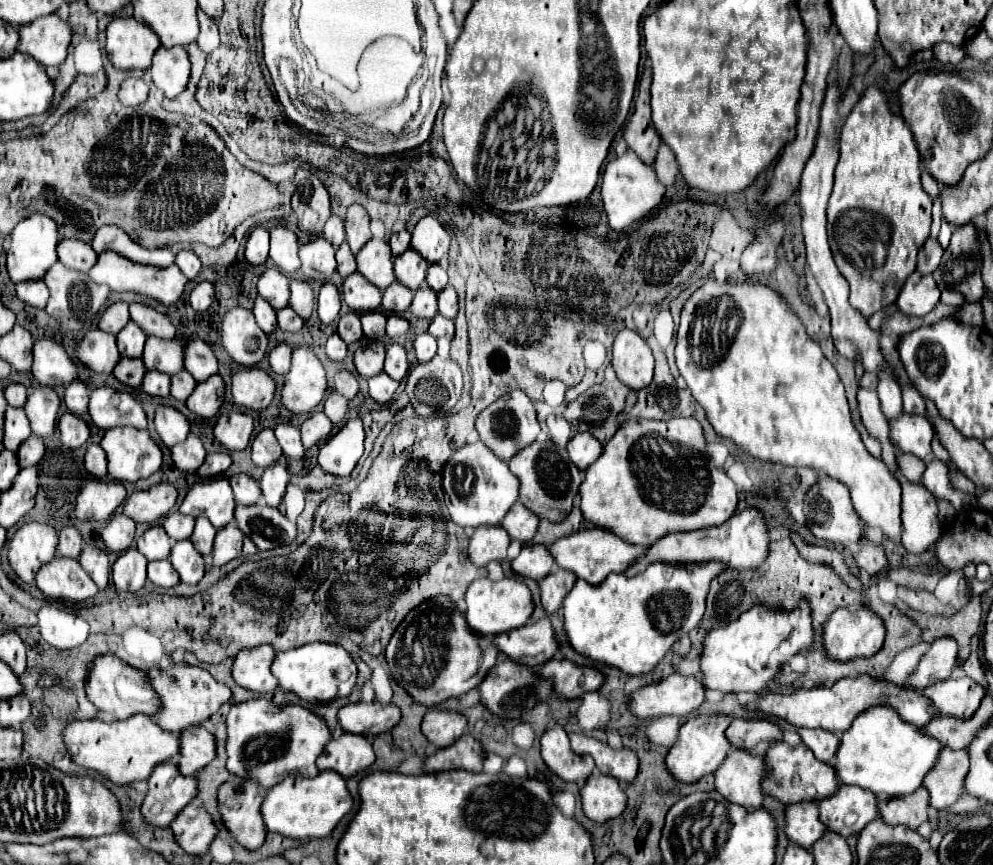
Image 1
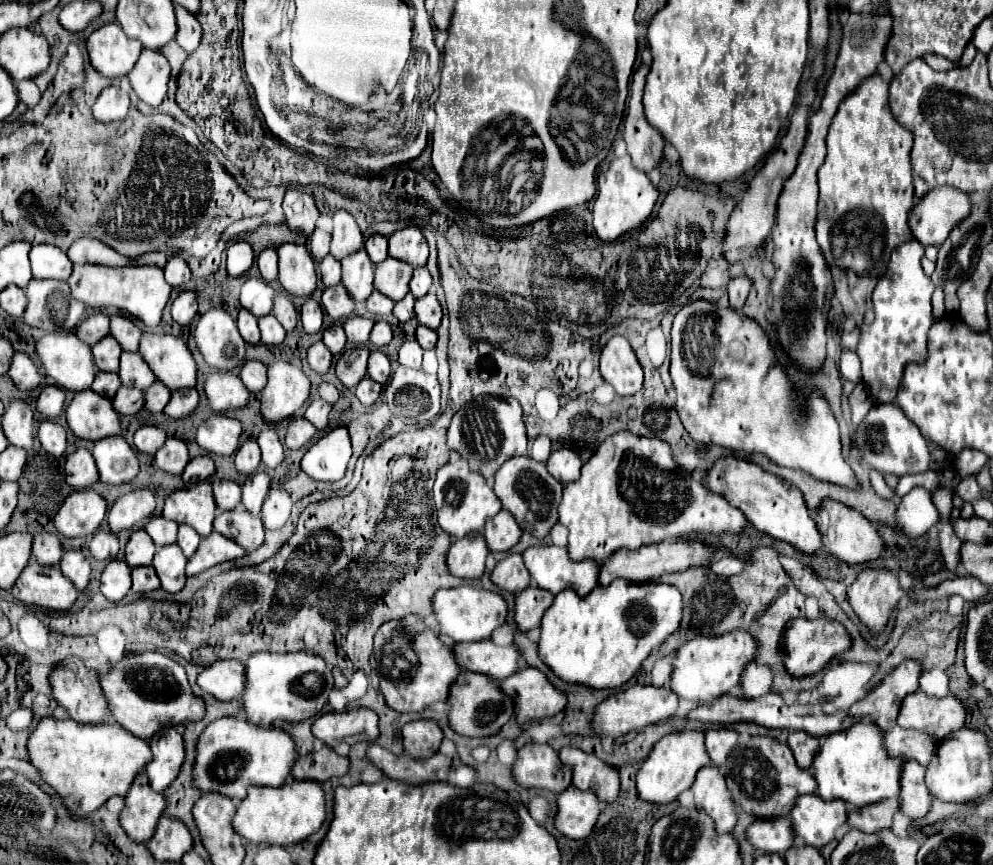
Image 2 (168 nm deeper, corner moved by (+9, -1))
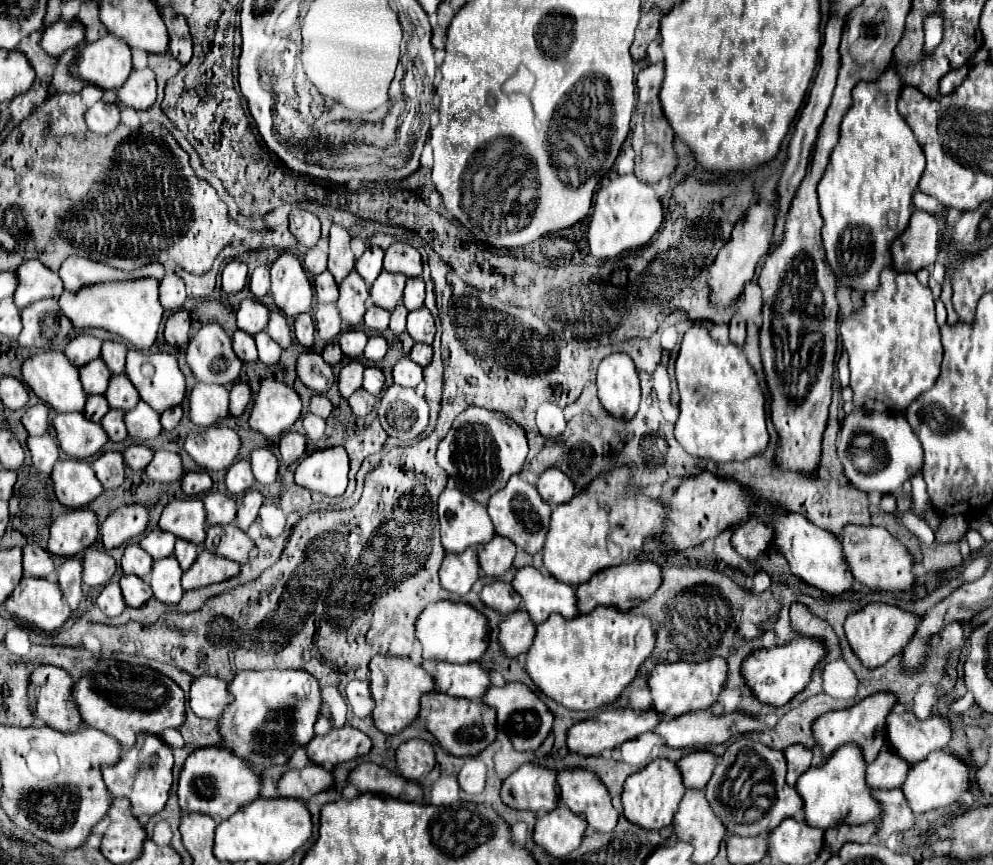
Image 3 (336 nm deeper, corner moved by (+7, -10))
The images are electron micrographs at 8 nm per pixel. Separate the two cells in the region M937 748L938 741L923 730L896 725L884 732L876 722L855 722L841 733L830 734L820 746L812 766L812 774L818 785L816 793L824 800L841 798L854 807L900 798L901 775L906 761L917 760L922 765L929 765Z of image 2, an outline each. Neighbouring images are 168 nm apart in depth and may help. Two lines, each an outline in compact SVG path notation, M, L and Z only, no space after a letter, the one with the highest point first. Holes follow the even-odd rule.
M858 721L841 733L830 734L813 760L812 774L817 780L816 793L824 800L841 798L854 807L867 806L888 798L900 798L903 757L889 755L885 732L873 721Z
M898 725L885 732L885 744L889 755L917 760L922 765L929 765L938 748L938 741L929 733Z

